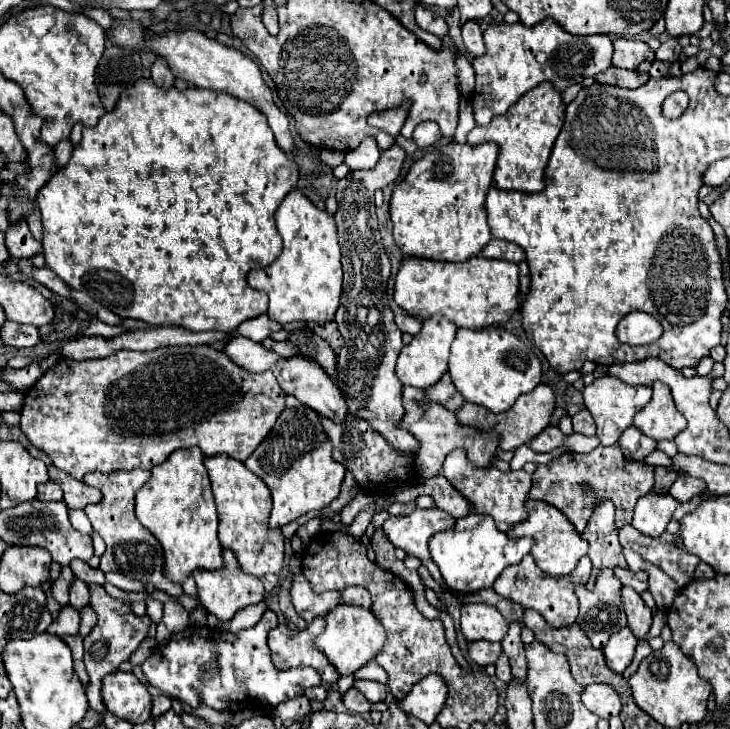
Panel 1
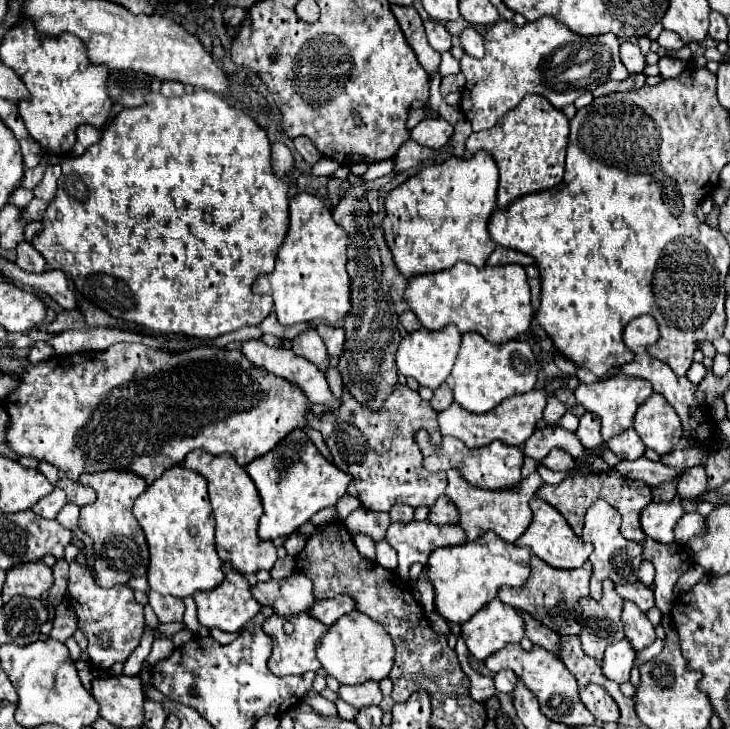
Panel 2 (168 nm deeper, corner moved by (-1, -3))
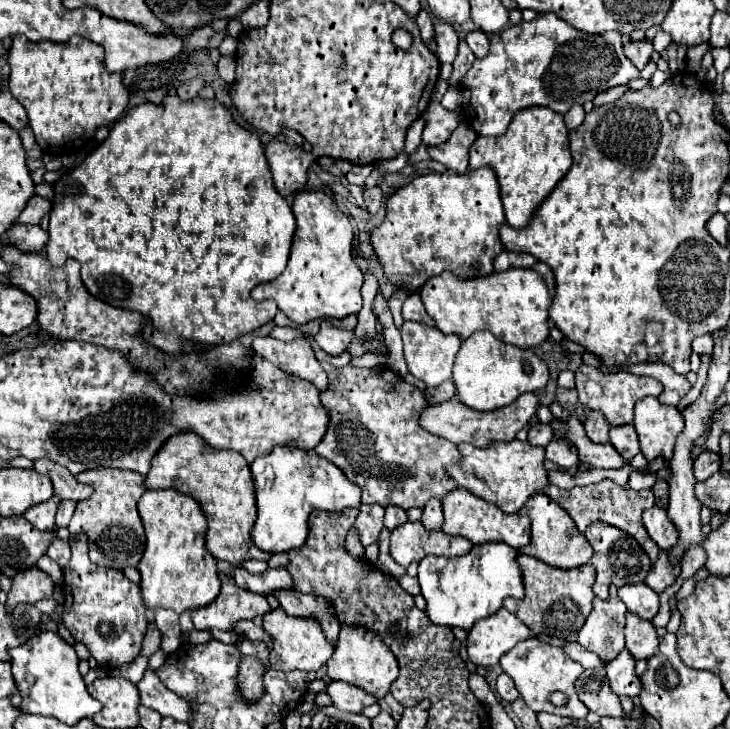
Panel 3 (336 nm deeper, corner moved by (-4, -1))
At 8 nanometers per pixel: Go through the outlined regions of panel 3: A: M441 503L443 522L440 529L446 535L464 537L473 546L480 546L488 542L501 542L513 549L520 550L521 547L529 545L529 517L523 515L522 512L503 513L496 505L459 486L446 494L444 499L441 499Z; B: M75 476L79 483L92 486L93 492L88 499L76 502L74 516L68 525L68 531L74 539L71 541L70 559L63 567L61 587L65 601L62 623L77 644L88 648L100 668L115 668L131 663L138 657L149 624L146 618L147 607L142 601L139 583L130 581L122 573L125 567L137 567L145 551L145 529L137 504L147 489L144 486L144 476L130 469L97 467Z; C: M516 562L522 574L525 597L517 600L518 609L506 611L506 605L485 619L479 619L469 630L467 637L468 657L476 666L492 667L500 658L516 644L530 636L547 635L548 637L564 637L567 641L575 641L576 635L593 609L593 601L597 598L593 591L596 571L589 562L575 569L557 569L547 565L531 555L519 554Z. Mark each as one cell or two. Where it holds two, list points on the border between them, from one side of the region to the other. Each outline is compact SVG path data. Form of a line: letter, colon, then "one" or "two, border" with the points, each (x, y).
A: one
B: two, border (73, 537), (82, 535), (86, 539), (88, 557), (96, 565), (109, 566), (121, 571)
C: two, border (515, 610), (517, 618), (528, 628), (532, 635)

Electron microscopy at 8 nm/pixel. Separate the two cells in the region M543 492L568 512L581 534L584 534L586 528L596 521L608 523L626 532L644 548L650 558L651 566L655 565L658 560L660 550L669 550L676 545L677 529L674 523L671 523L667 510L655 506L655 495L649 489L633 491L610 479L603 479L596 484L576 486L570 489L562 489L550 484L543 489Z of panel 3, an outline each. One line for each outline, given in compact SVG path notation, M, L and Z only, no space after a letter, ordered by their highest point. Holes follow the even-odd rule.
M603 479L596 484L576 486L570 489L562 489L557 485L550 484L543 489L543 492L568 512L581 534L585 533L586 528L592 522L602 521L608 525L613 525L613 527L617 527L617 529L626 532L628 536L636 539L636 542L640 543L640 546L648 554L651 566L655 565L659 558L660 548L650 539L642 523L643 511L655 506L655 495L651 490L633 491L633 489L614 483L610 479Z
M653 506L643 511L642 523L648 536L660 550L669 550L676 545L677 529L674 523L671 523L667 510Z

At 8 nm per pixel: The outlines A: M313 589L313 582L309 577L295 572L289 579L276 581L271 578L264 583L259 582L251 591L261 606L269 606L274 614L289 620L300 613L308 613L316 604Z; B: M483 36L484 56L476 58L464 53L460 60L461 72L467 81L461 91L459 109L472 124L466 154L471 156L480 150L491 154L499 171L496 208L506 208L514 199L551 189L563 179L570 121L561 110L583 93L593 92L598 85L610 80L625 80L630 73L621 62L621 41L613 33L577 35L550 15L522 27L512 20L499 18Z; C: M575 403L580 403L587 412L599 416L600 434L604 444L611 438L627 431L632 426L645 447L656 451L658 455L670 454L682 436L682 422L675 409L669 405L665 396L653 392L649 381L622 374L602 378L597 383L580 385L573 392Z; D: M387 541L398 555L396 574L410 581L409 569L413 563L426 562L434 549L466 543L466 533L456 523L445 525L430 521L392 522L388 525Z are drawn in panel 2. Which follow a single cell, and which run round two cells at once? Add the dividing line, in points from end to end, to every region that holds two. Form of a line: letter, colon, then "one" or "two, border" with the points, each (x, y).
A: one
B: two, border (561, 109), (554, 107), (542, 95), (528, 93), (493, 126), (472, 132)
C: two, border (654, 392), (636, 409), (633, 425)
D: one

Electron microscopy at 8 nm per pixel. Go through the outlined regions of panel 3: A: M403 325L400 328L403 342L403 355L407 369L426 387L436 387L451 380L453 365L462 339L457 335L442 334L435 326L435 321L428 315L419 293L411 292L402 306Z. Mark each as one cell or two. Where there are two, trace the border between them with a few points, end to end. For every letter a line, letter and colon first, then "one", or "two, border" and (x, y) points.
A: two, border (403, 321), (413, 320), (434, 326)

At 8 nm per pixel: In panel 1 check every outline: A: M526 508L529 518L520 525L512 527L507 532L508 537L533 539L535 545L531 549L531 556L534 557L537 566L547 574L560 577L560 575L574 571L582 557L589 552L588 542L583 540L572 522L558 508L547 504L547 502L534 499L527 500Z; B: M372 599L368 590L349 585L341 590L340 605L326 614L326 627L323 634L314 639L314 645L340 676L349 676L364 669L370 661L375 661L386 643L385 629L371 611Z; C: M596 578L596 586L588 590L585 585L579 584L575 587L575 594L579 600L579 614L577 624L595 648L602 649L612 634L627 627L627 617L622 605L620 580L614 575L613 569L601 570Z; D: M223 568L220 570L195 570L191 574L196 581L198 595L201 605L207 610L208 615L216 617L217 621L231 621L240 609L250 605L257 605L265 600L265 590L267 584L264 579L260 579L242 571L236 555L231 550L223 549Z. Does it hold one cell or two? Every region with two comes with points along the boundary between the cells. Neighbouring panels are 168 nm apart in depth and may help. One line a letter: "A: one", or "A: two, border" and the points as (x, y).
A: one
B: two, border (340, 604), (362, 605), (370, 609)
C: one
D: one

